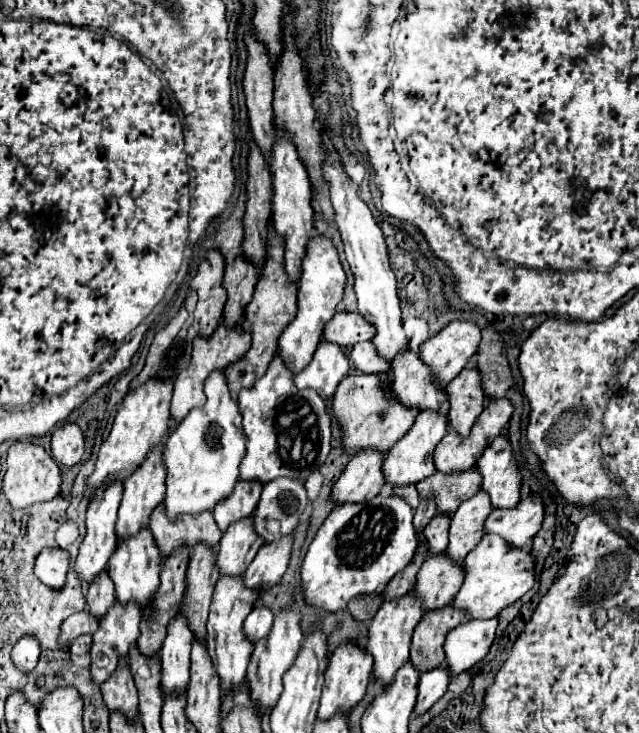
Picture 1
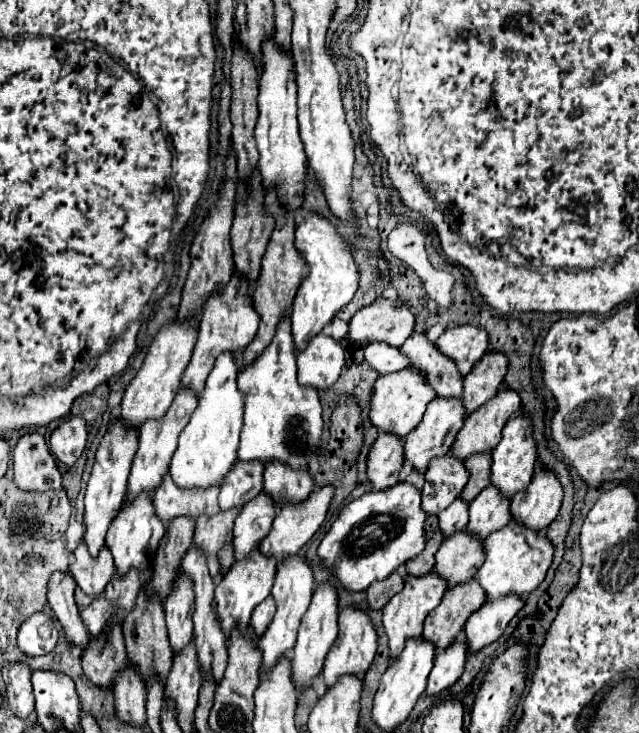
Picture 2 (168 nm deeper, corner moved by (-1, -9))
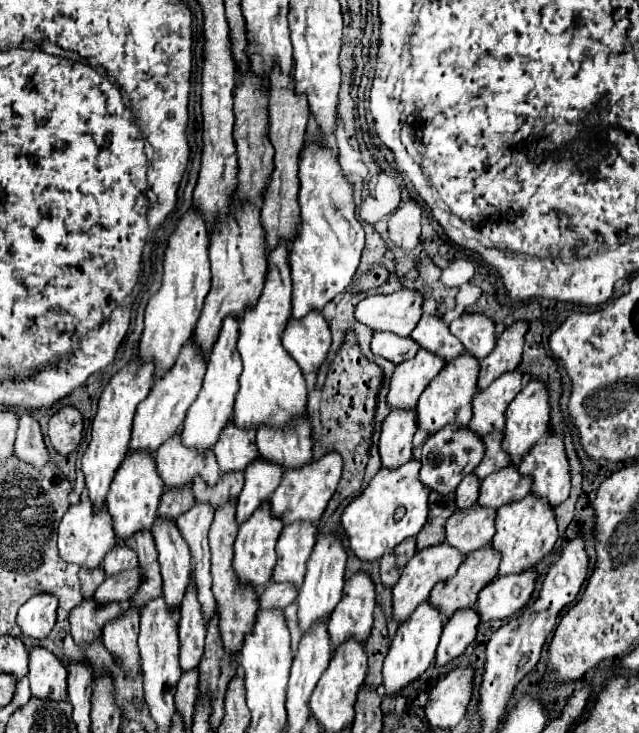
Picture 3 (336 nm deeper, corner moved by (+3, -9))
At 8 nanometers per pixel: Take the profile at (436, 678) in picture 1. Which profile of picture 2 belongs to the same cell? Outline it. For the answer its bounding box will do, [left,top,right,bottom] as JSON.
[427,640,467,696]

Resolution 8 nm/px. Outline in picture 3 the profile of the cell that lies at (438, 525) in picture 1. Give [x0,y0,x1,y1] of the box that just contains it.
[455,474,479,512]

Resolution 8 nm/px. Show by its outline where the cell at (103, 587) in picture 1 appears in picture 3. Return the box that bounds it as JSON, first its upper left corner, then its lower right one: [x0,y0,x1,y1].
[59,500,117,572]

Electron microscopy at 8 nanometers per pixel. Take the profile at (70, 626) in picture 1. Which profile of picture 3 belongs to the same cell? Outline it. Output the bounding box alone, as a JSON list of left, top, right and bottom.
[93,568,139,604]

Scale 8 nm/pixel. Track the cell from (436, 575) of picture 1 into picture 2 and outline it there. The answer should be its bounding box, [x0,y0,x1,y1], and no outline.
[433,528,485,586]

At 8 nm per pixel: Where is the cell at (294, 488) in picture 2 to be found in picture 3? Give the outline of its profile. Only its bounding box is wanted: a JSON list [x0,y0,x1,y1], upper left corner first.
[257,418,313,470]

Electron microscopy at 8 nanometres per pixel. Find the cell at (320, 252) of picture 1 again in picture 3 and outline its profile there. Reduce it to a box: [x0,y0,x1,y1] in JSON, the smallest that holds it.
[289,144,365,320]

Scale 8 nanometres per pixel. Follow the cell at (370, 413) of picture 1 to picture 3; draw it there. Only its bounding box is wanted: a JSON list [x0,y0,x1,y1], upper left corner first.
[387,350,443,410]

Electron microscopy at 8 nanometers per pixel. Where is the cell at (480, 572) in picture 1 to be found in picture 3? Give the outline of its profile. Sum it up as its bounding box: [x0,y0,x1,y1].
[491,494,559,576]

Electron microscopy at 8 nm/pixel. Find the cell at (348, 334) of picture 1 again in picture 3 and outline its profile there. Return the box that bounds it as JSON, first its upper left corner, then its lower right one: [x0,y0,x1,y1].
[355,290,423,336]

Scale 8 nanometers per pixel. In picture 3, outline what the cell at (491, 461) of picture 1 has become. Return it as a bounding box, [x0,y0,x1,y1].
[503,380,549,464]

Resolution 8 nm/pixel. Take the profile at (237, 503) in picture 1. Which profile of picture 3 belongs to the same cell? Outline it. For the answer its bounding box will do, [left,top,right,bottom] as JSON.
[213,424,257,474]

